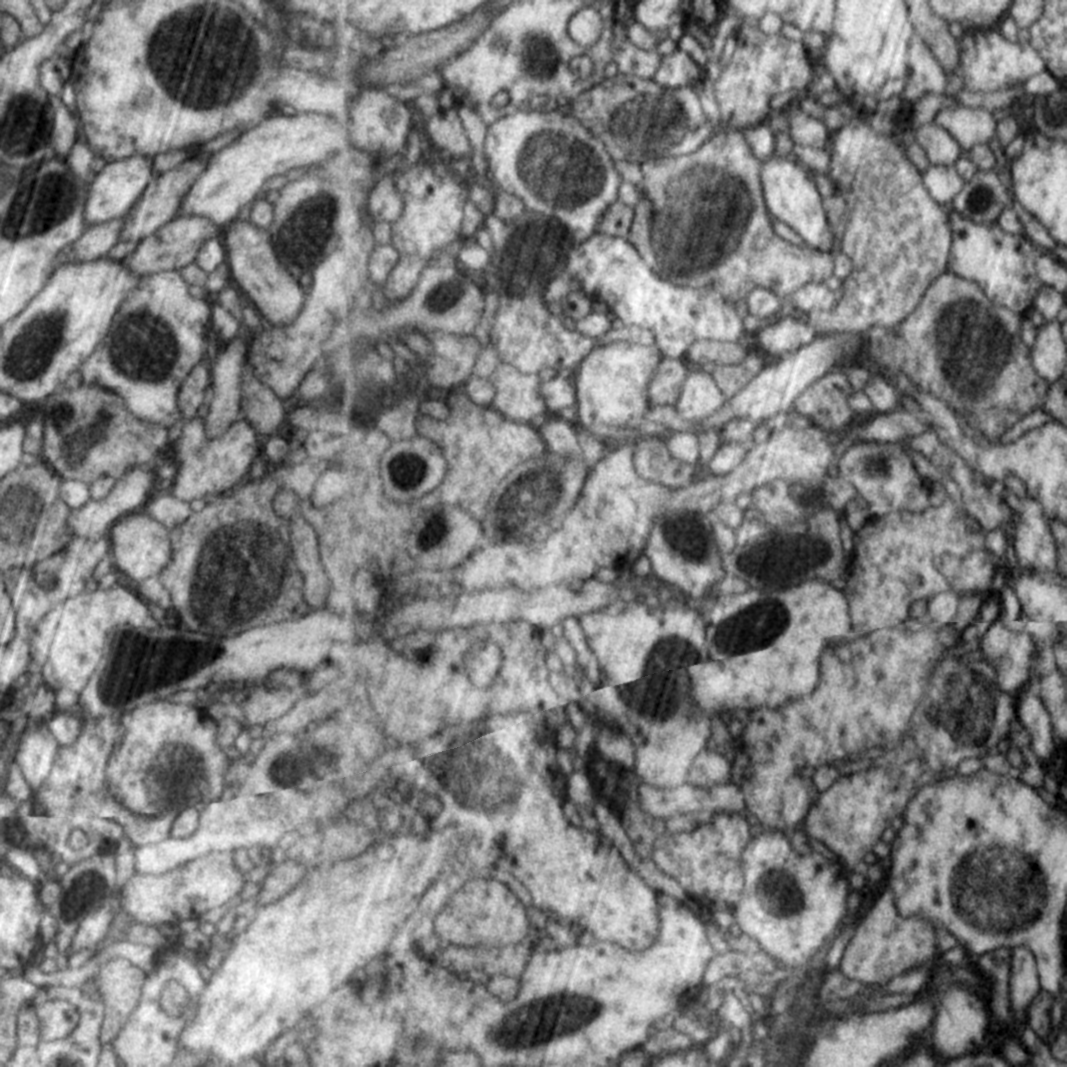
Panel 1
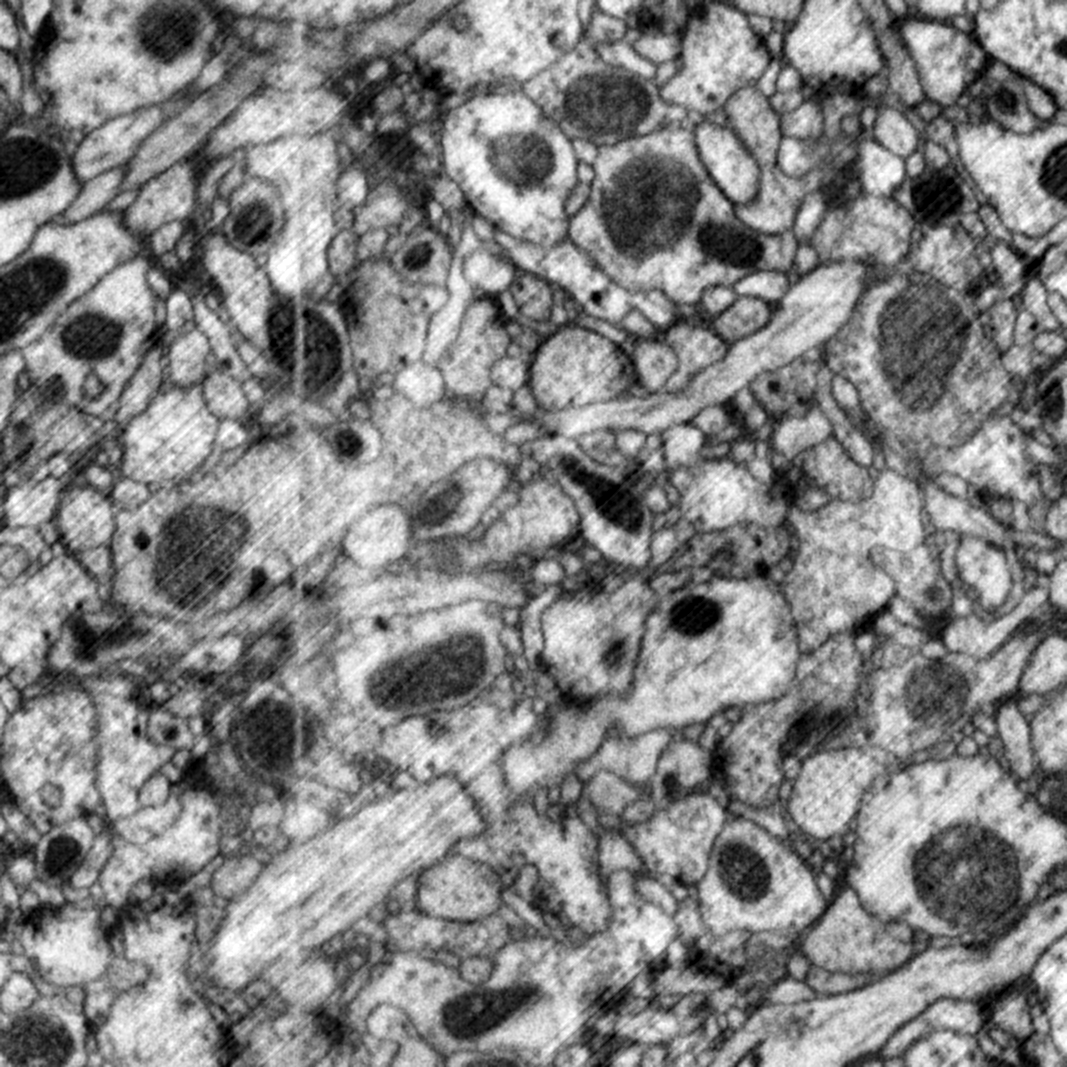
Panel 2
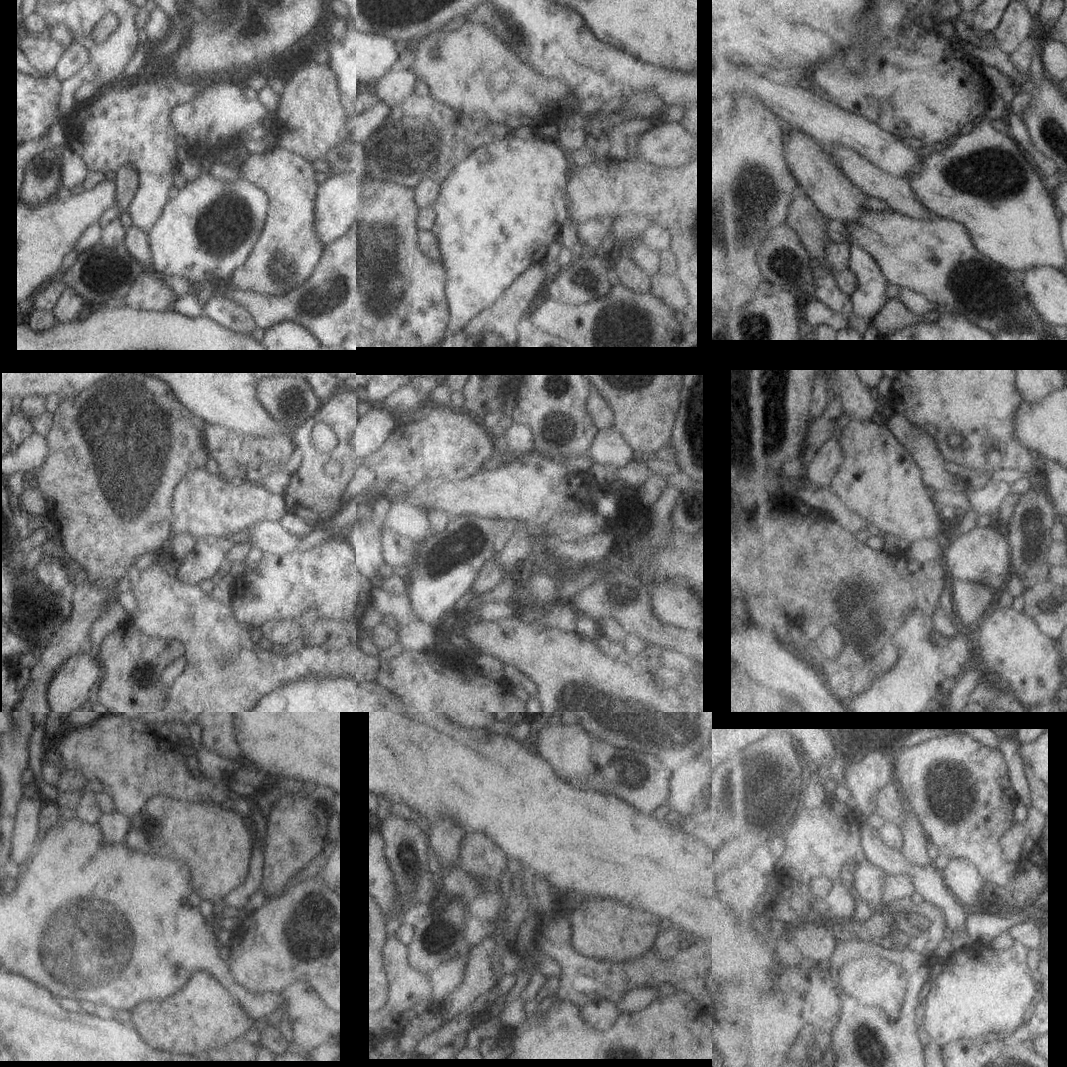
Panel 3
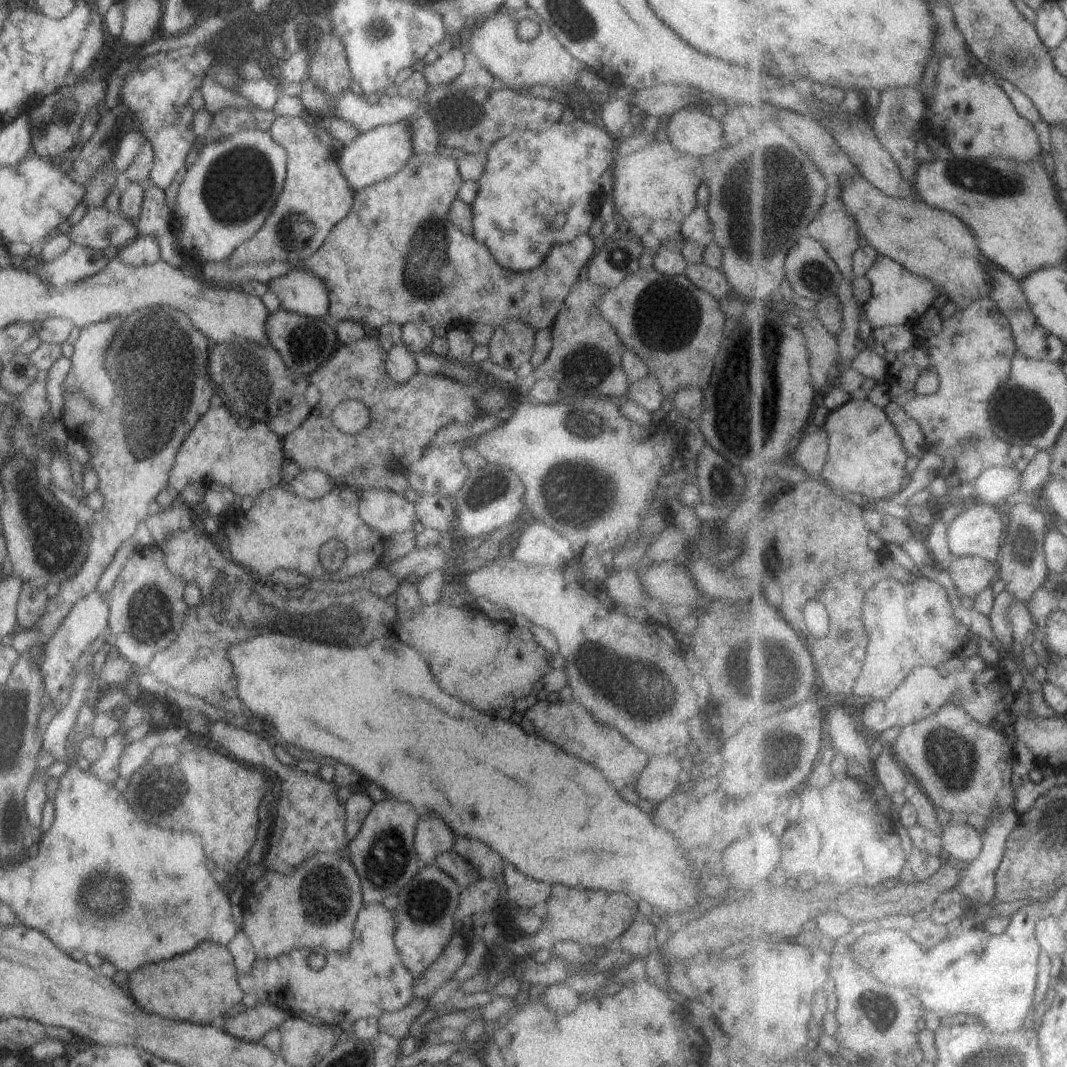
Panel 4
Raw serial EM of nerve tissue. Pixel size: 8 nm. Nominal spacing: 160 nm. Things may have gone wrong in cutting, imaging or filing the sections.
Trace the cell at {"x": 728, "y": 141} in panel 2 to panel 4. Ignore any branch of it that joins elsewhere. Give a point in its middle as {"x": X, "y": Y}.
{"x": 379, "y": 153}

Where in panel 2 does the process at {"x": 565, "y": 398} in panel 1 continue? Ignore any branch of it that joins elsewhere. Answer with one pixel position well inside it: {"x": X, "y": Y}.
{"x": 510, "y": 373}

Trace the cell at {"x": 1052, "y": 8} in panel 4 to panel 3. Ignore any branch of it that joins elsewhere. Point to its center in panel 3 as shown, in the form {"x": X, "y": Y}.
{"x": 1019, "y": 23}

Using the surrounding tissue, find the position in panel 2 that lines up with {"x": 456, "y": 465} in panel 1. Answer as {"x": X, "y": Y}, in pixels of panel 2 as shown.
{"x": 406, "y": 449}

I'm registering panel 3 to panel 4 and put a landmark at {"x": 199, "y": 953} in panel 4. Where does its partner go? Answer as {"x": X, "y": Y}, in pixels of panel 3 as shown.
{"x": 195, "y": 992}

